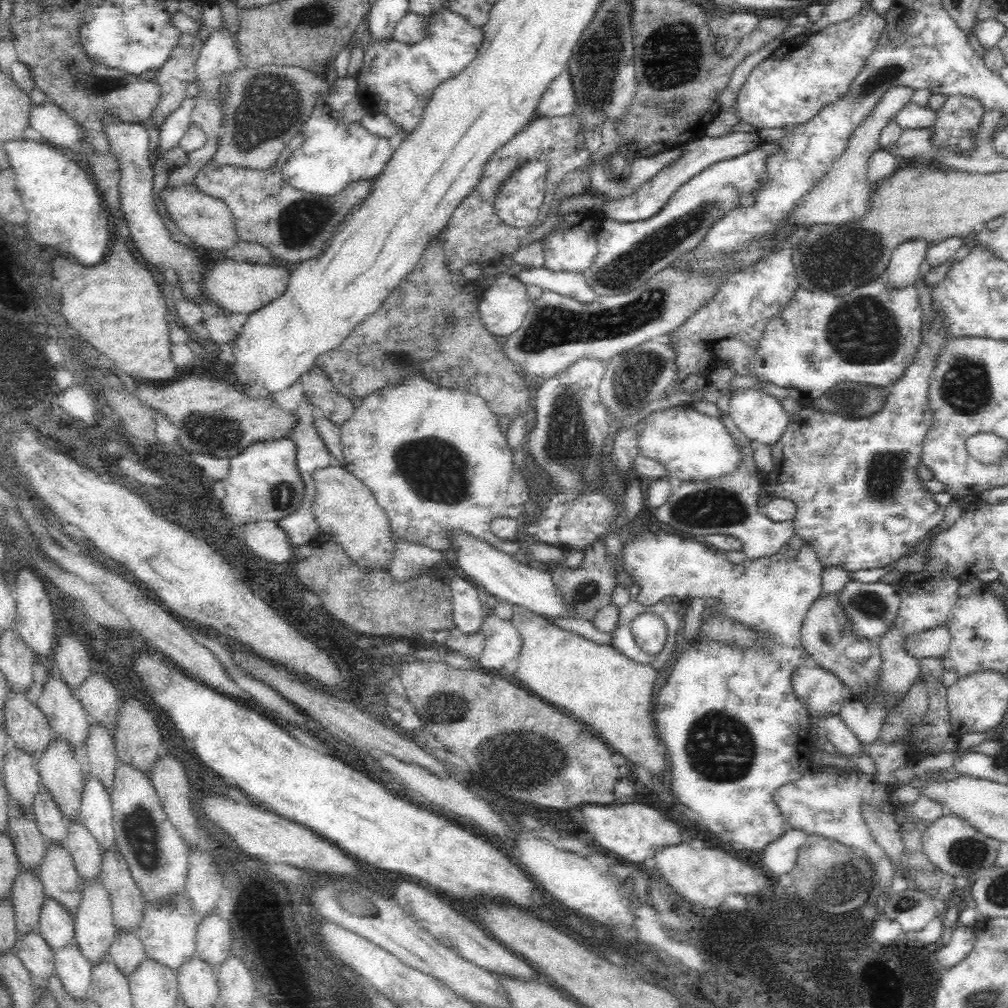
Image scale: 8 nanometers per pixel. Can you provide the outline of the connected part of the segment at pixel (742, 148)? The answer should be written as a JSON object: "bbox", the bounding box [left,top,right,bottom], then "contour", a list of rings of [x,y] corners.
{"bbox":[604,132,764,222],"contour":[[[732,132],[728,136],[722,138],[700,138],[696,142],[688,142],[682,146],[684,156],[680,160],[676,160],[670,168],[658,172],[650,182],[646,182],[642,186],[640,192],[630,194],[630,196],[622,196],[618,200],[606,200],[604,202],[604,214],[608,216],[608,220],[620,220],[620,222],[644,222],[654,218],[656,214],[660,214],[670,198],[676,194],[676,190],[682,184],[688,184],[688,180],[692,180],[696,174],[704,172],[706,168],[710,168],[712,164],[718,164],[722,160],[732,160],[736,156],[744,156],[746,152],[756,150],[764,140],[760,138],[760,132]]]}

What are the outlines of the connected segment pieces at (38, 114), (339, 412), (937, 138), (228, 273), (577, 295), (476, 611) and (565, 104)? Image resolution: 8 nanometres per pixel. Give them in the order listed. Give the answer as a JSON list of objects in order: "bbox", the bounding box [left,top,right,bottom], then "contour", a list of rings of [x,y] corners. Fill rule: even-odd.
[{"bbox":[30,102,82,148],"contour":[[[44,102],[32,108],[30,126],[42,134],[42,142],[56,148],[72,148],[82,142],[82,134],[76,126],[76,118],[64,110],[64,106],[54,102]]]},{"bbox":[300,370,356,424],"contour":[[[310,370],[300,378],[304,386],[304,396],[318,408],[322,408],[324,416],[334,424],[346,424],[354,414],[356,408],[352,406],[348,396],[342,396],[338,388],[322,374],[322,370]]]},{"bbox":[926,94,988,158],"contour":[[[946,94],[946,102],[934,112],[934,122],[926,128],[930,134],[930,146],[940,154],[954,154],[960,158],[972,158],[980,146],[980,126],[982,116],[986,116],[988,108],[982,100],[966,94]]]},{"bbox":[206,260,292,314],"contour":[[[214,260],[210,272],[208,272],[208,284],[206,290],[210,298],[220,304],[224,310],[232,314],[254,314],[280,296],[286,294],[290,284],[292,272],[286,266],[272,266],[272,264],[248,264],[248,262],[236,262],[236,260]]]},{"bbox":[518,268,598,304],"contour":[[[526,268],[524,272],[518,274],[520,282],[526,286],[540,286],[554,290],[558,294],[564,294],[568,298],[580,300],[584,304],[590,304],[598,294],[586,284],[586,278],[574,272],[568,274],[554,274],[548,268]]]},{"bbox":[450,574,488,634],"contour":[[[454,574],[450,578],[452,590],[452,608],[454,608],[454,624],[460,634],[480,634],[482,618],[486,616],[488,608],[478,600],[478,588],[474,588],[474,580],[470,582],[468,576]]]},{"bbox":[538,68,584,116],"contour":[[[564,68],[544,92],[538,104],[538,116],[566,116],[566,114],[582,116],[582,112],[584,110],[576,98],[572,72],[570,68]]]}]

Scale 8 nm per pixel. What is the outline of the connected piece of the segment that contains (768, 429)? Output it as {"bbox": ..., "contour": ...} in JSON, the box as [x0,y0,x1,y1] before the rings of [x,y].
{"bbox":[730,390,792,450],"contour":[[[746,390],[744,394],[734,392],[730,400],[730,420],[756,450],[778,444],[792,422],[778,398],[754,390]]]}

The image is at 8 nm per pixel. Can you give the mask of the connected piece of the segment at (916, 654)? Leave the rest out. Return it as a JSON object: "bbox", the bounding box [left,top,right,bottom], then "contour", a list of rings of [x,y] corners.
{"bbox":[900,626,950,660],"contour":[[[940,626],[940,628],[934,628],[934,630],[912,632],[912,634],[904,636],[900,642],[902,642],[904,652],[910,658],[916,658],[916,660],[940,658],[948,650],[950,636],[948,636],[946,626]]]}

